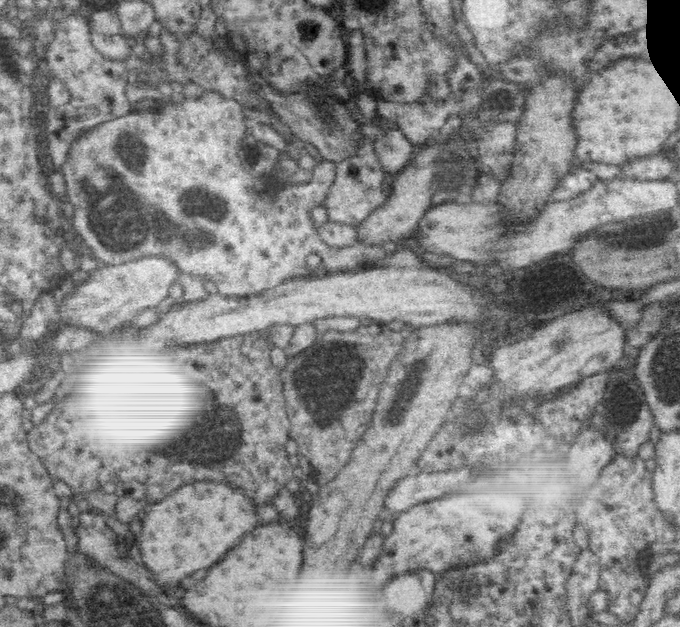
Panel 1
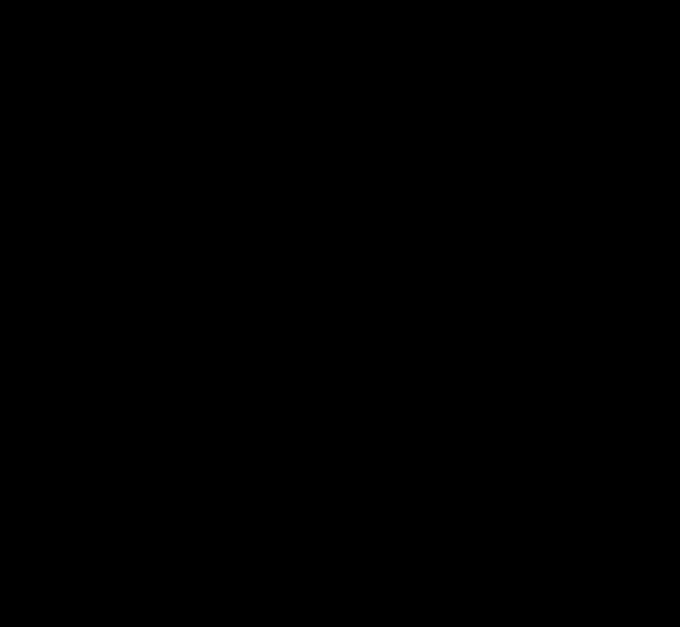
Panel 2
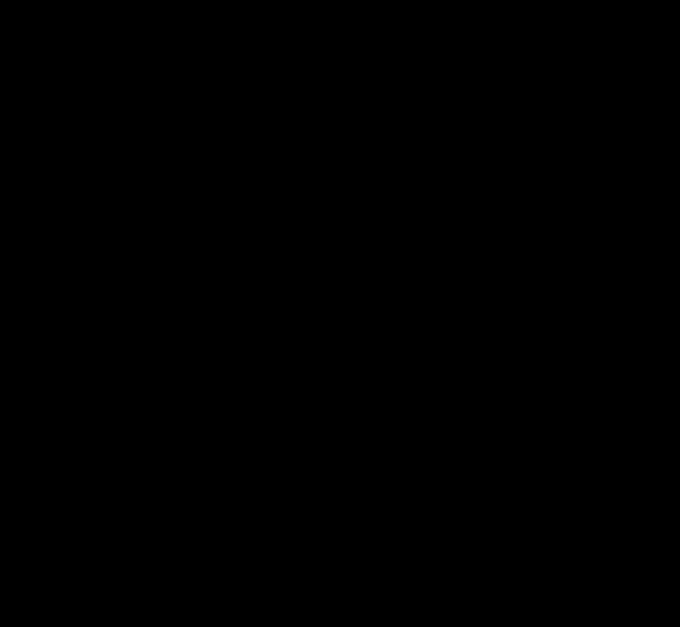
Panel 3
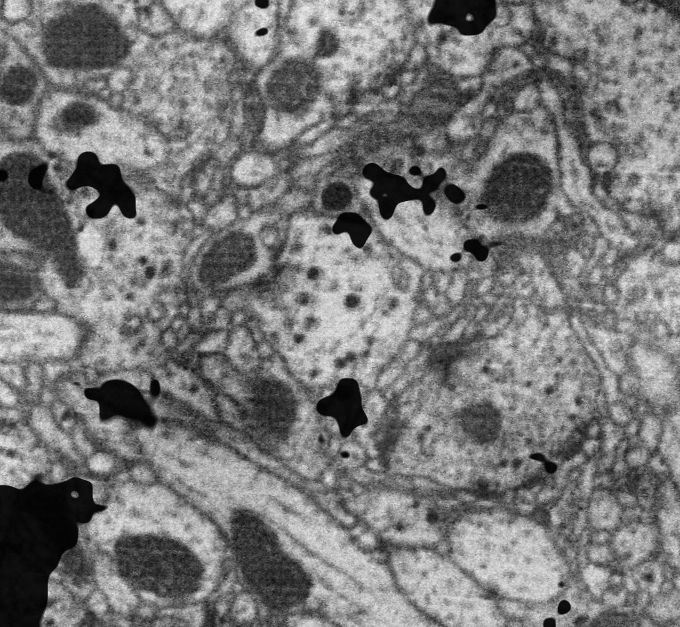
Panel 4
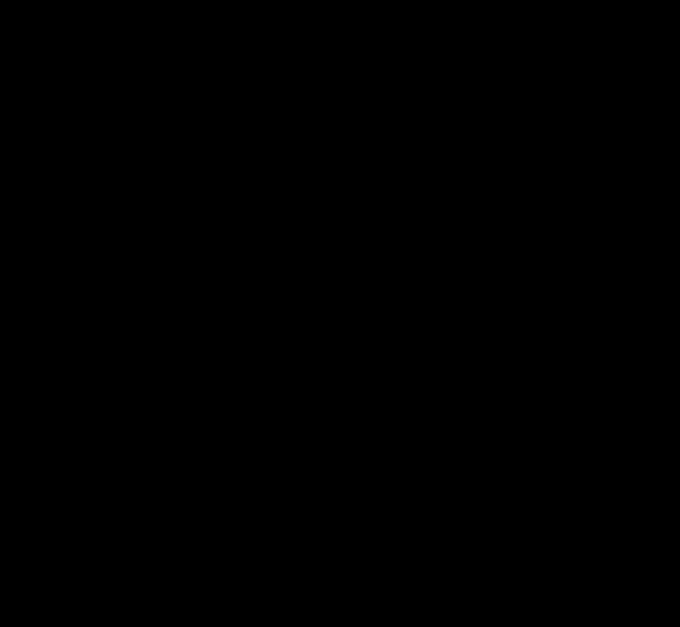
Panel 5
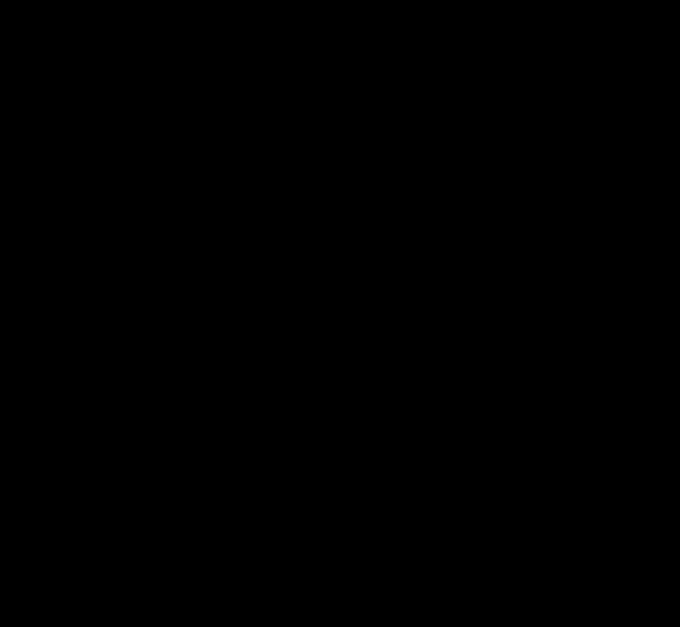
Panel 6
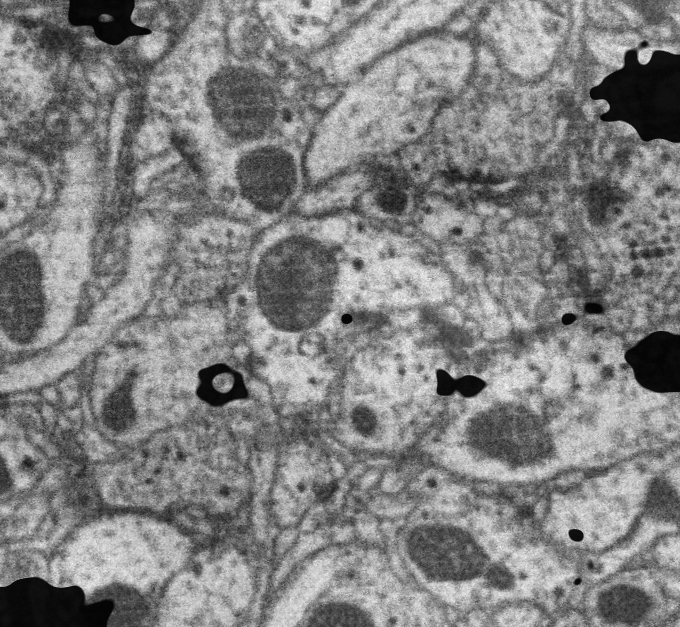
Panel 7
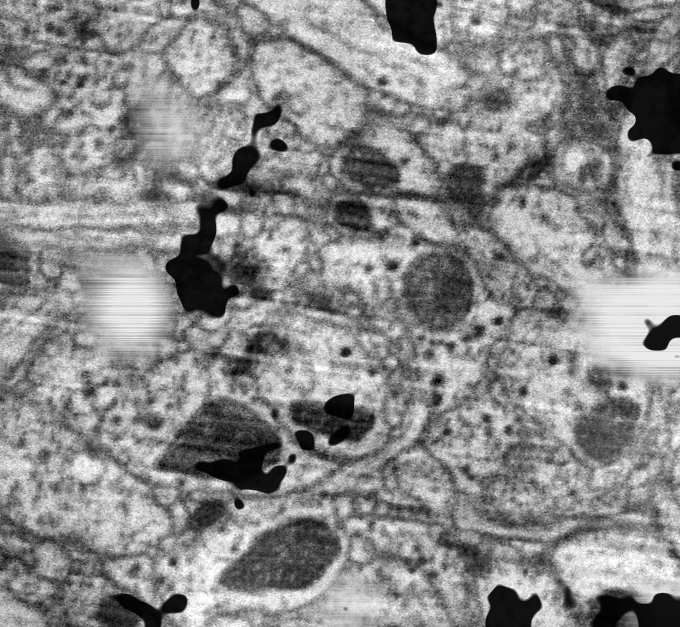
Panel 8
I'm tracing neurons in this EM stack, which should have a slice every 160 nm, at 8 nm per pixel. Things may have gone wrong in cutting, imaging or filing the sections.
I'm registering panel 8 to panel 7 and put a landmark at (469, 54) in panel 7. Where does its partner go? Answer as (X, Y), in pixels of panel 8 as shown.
(263, 62)

